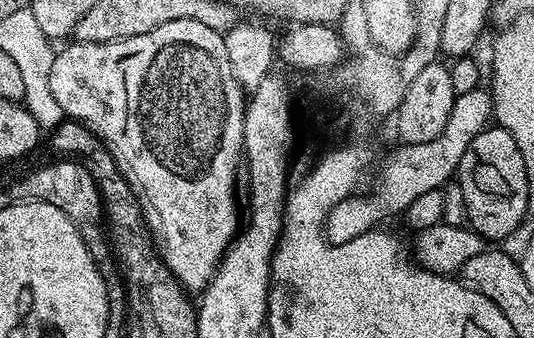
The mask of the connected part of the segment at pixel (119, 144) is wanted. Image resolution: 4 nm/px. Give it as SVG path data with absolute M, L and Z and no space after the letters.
M174 20L170 24L162 24L162 28L154 28L154 32L146 32L142 36L130 36L126 40L113 42L78 42L73 41L63 51L57 53L54 64L50 68L50 92L54 92L54 100L58 100L62 112L73 122L80 122L90 132L97 134L102 144L114 156L114 164L126 176L130 188L134 188L134 196L138 196L140 206L144 210L144 219L148 222L149 231L158 243L161 260L170 268L173 276L180 281L185 291L204 291L210 284L214 272L220 267L220 261L238 233L236 226L236 169L242 166L244 153L244 108L246 91L234 76L234 68L230 66L230 56L226 56L224 34L214 28L206 28L206 24L198 24L198 20Z

